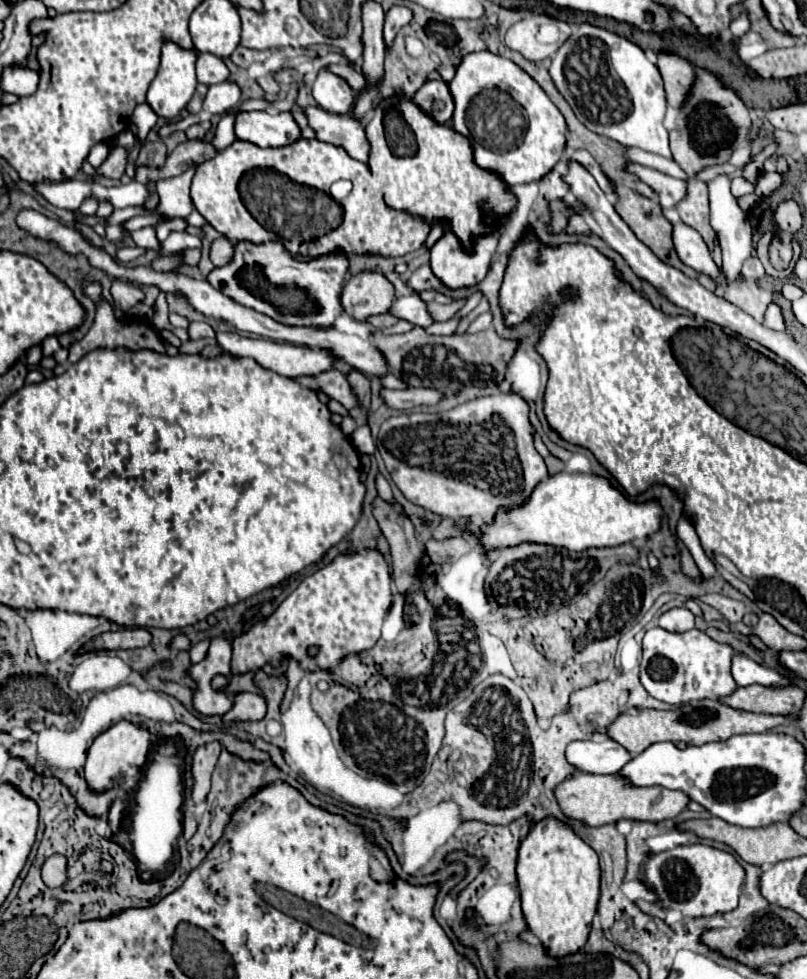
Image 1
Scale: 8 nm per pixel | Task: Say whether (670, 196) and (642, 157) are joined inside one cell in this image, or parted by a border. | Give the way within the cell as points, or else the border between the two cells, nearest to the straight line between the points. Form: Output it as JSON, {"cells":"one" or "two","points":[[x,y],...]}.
{"cells":"two","points":[[629,161],[656,169],[665,175],[686,180]]}

